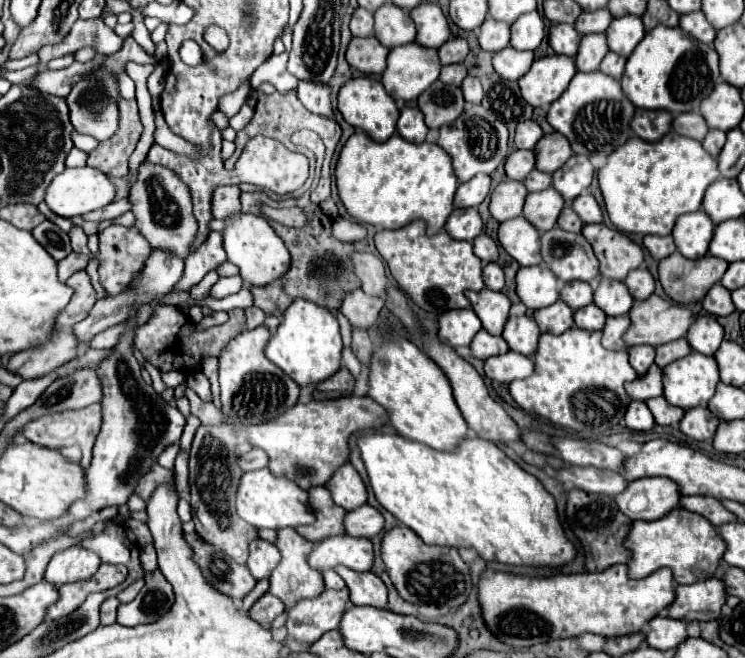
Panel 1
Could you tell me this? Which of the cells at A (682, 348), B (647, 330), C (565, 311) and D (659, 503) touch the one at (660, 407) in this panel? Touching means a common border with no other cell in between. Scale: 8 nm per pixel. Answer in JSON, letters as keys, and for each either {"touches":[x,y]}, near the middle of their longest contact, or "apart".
{"A":"apart","B":"apart","C":"apart","D":"apart"}

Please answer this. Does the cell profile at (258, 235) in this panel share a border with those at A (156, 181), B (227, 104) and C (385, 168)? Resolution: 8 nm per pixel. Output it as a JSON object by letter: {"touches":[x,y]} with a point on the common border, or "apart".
{"A":"apart","B":"apart","C":"apart"}

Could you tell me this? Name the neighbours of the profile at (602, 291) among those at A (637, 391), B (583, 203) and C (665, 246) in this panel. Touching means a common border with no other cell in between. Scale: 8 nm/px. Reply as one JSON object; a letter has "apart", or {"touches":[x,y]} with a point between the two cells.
{"A":"apart","B":"apart","C":"apart"}

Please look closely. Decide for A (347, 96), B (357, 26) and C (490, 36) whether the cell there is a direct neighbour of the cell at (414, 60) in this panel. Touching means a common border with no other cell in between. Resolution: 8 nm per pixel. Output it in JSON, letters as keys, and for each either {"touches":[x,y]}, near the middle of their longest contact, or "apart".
{"A":{"touches":[387,92]},"B":"apart","C":"apart"}

